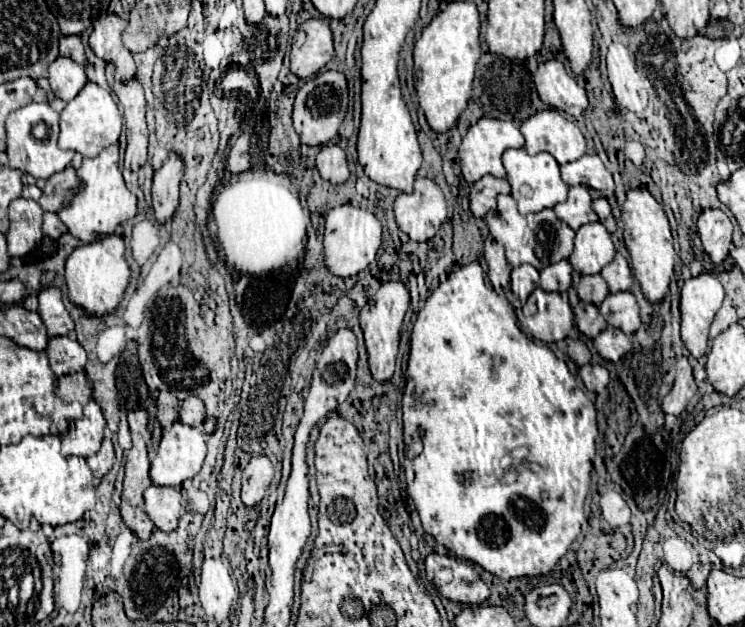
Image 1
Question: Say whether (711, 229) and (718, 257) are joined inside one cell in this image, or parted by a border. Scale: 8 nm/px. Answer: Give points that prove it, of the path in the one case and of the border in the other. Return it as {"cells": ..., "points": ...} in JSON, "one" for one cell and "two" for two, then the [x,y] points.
{"cells":"one","points":[[710,242]]}

